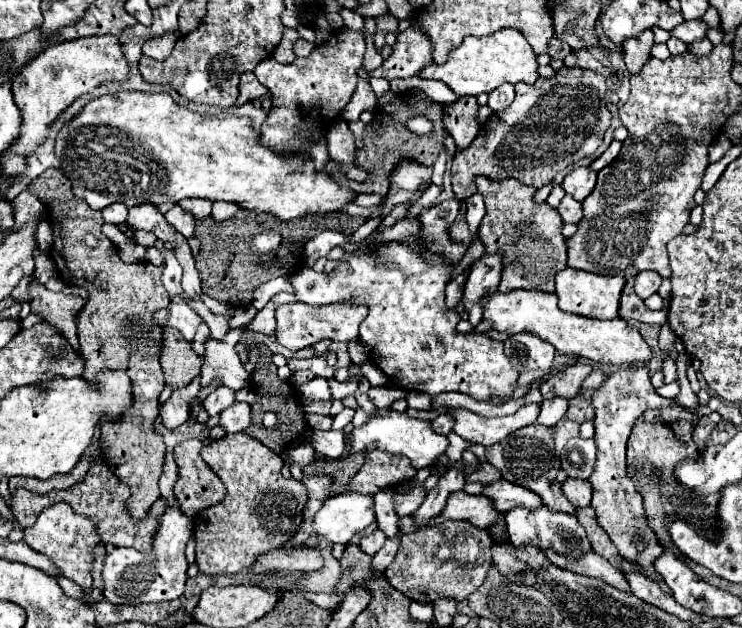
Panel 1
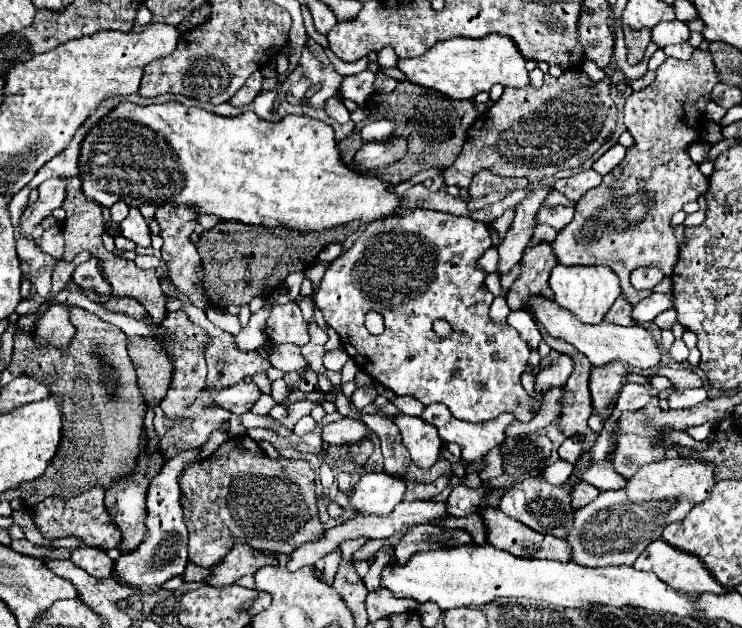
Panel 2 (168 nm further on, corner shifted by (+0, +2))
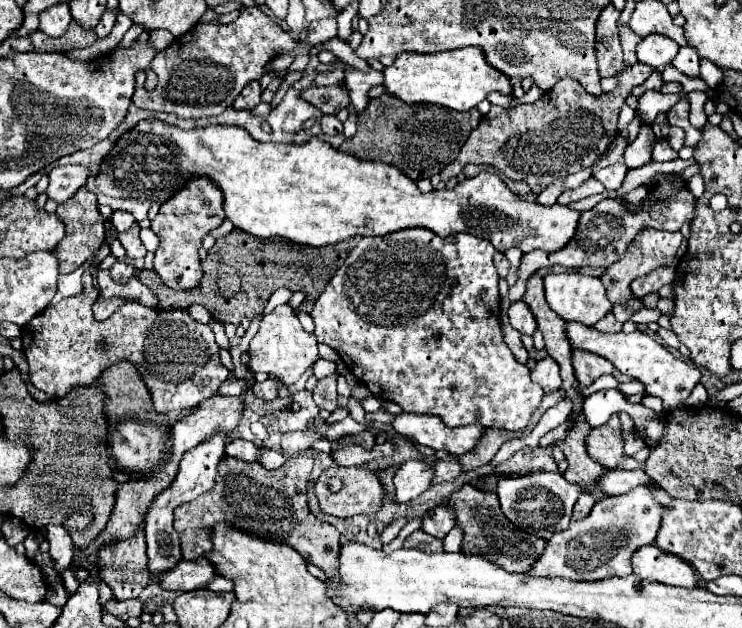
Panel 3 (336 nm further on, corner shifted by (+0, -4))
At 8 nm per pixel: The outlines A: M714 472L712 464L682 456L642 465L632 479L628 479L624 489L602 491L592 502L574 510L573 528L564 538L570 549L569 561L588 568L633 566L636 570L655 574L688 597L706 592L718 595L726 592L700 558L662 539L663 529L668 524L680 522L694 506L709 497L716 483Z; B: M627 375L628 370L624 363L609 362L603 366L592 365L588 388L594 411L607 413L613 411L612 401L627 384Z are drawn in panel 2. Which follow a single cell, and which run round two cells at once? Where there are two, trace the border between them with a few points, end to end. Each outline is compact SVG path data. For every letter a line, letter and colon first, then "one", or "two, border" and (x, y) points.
A: two, border (661, 539), (658, 538), (651, 542), (636, 557), (633, 565)
B: one

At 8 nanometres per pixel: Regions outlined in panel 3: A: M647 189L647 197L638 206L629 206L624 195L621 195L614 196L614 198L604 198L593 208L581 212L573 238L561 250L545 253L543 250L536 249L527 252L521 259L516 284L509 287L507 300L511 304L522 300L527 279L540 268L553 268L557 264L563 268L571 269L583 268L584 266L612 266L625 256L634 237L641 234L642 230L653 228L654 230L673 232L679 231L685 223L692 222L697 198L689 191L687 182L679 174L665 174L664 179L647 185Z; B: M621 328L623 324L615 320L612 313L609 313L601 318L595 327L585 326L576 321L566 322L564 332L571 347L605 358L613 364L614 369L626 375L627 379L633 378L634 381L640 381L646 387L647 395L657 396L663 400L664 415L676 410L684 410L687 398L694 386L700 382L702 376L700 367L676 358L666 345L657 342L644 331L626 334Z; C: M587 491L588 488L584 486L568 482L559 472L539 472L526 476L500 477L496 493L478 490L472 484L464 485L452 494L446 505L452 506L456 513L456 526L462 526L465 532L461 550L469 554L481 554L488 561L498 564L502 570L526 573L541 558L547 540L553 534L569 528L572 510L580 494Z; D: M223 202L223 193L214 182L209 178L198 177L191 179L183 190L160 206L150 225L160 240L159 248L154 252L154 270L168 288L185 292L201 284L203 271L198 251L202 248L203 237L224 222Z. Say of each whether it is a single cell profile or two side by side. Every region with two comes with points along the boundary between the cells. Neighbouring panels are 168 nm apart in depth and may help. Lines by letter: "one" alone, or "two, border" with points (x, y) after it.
A: one
B: two, border (594, 327), (606, 332), (622, 331)
C: two, border (496, 492), (502, 513), (514, 525), (527, 533), (543, 537), (546, 540)
D: one

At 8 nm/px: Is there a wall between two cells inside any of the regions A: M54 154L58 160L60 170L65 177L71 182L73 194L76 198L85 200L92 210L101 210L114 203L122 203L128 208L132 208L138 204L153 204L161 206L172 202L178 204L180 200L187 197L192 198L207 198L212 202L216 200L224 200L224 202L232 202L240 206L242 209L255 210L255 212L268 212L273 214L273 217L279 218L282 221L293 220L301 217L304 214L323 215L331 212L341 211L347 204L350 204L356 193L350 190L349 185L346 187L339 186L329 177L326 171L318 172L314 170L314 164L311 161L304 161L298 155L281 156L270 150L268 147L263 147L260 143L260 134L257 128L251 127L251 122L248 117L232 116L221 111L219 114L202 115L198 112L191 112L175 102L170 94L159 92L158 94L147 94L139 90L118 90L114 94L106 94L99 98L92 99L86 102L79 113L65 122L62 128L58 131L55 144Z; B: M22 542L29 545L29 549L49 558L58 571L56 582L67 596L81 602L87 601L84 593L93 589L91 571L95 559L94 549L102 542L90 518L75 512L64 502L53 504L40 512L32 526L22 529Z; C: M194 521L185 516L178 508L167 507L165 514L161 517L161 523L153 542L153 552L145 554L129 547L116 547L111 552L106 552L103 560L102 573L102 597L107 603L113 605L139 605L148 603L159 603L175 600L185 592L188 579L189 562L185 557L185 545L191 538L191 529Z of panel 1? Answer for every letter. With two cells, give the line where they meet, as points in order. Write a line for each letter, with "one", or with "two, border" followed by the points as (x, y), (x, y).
A: one
B: two, border (58, 575), (64, 575), (71, 579), (84, 592)
C: one

